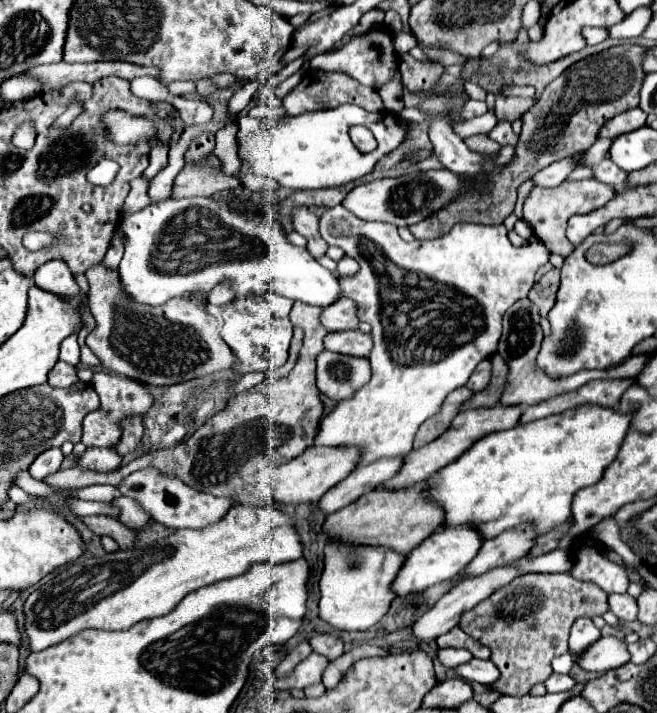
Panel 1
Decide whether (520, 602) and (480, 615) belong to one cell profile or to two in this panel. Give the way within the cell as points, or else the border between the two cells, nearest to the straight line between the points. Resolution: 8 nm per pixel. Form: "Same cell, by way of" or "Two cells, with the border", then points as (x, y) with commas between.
Same cell, by way of (500, 608)

